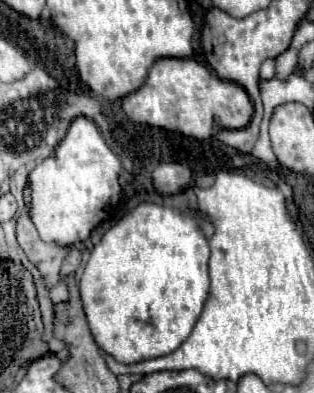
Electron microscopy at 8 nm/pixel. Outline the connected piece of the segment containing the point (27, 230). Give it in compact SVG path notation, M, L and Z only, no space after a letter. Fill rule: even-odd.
M25 188L25 210L17 222L17 240L21 244L21 248L25 250L27 258L39 268L39 272L43 274L43 280L49 286L55 286L59 282L59 270L61 270L61 262L67 256L67 252L71 248L59 248L57 244L45 244L37 232L35 226L31 224L29 216L27 216L27 188Z

